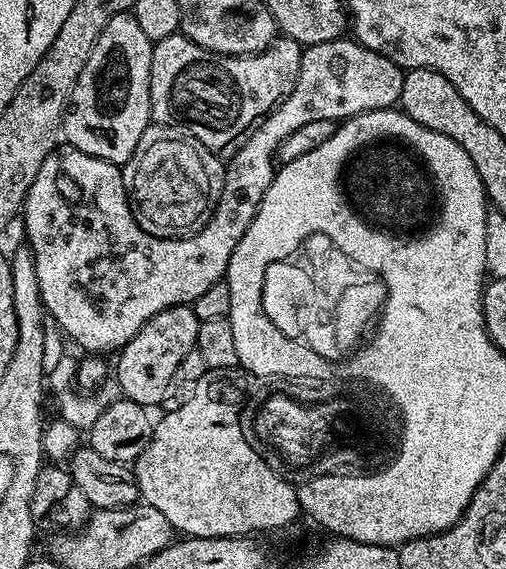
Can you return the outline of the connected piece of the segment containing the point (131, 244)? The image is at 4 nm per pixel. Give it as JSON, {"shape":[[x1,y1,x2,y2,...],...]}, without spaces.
{"shape":[[353,38,321,42,319,45,306,47,301,54,301,69,299,70,297,81,291,90,291,94,286,100,282,100,264,120,258,123,251,134,251,138,247,138,244,146,234,156,228,157,227,163,223,168,223,187,220,189,215,201,215,207,212,209,208,222,200,230,186,235,184,238,152,236,138,226,133,217,133,211,129,209,129,195,125,193,121,168,116,164,112,164,105,156,92,156,86,152,79,151,77,148,70,148,68,146,61,146,50,152,49,157,39,166,39,174,35,174,35,182,31,182,31,186,27,190,23,205,23,217,25,216,25,236,29,239,27,241,27,247,35,258,35,274,39,278,39,294,41,295,41,301,45,303,46,313,51,317,52,323,54,320,79,347,86,348,84,350,86,353,106,354,105,352,113,351,113,353,116,353,125,347,127,341,135,338,135,334,139,334,141,327,151,318,155,318,155,314,159,314,163,310,174,308,180,304,192,305,193,301,211,289,211,286,225,279,229,271,231,254,235,254,235,246,239,246,239,238,243,238,247,226,251,226,251,222,257,213,257,207,261,205,263,198,267,194,267,190,273,185,273,177,275,175,273,155,276,152,278,155,279,149,284,145,288,135,293,134,295,130,306,125,307,122,322,121,323,119,333,119,340,122,349,119,351,116,357,116,360,112,370,112,371,110,379,110,380,108,394,107,400,101,404,77,405,72,395,62,391,62,391,58,387,58,370,48,363,47,363,45,358,44,356,39]]}

